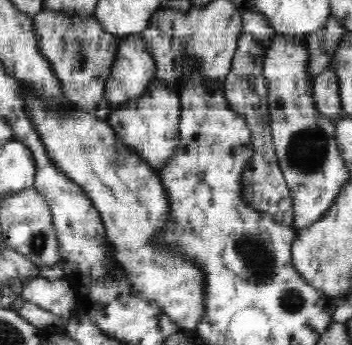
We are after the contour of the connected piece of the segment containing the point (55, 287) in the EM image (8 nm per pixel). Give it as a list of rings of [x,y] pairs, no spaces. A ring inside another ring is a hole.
[[[43,277],[33,278],[23,286],[22,297],[63,320],[68,320],[71,309],[77,307],[73,284],[65,279],[50,281]]]

